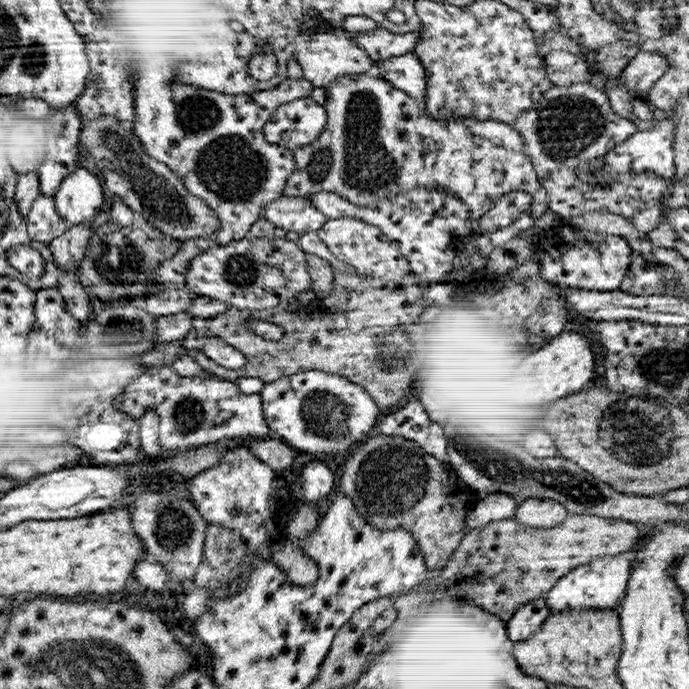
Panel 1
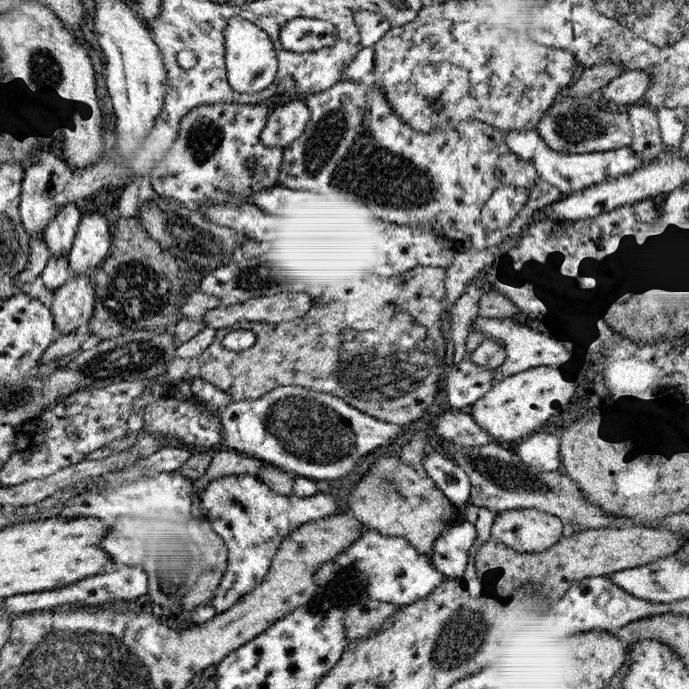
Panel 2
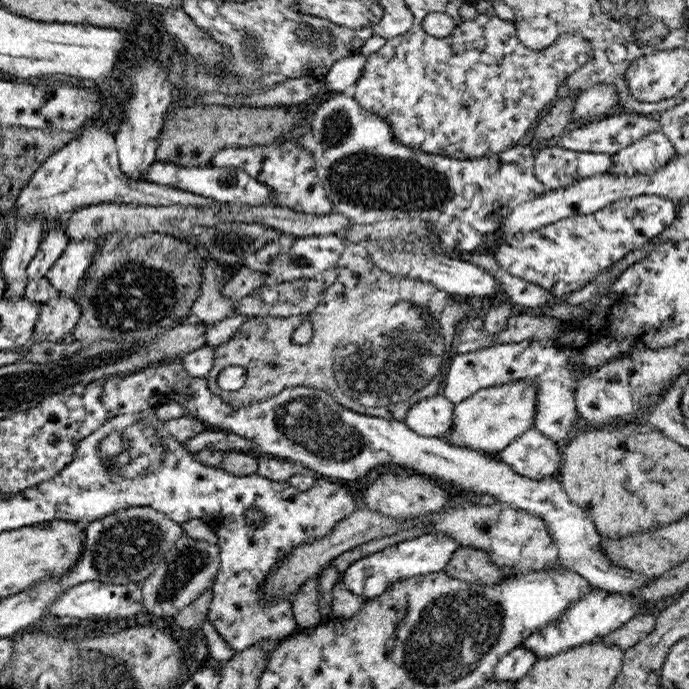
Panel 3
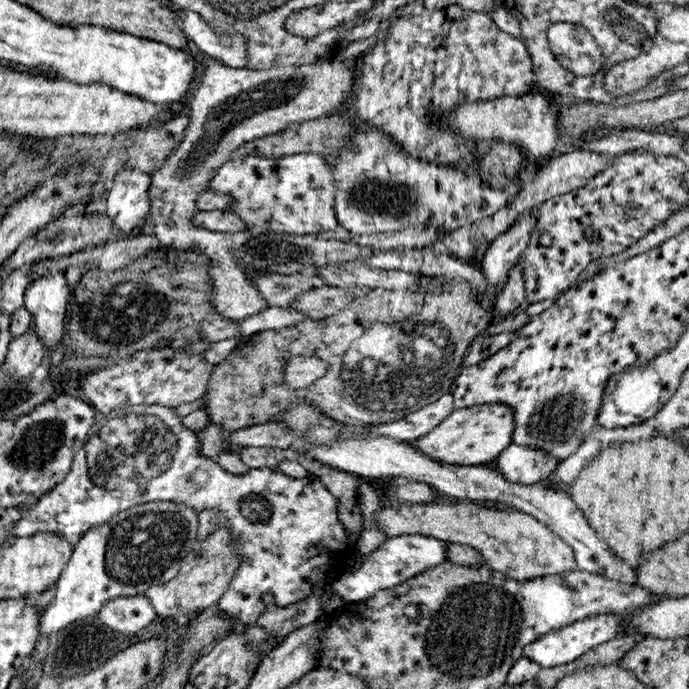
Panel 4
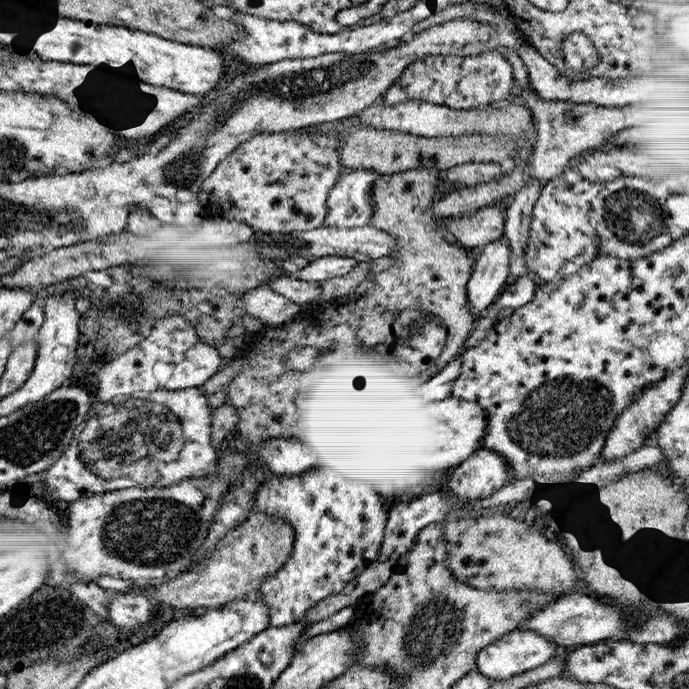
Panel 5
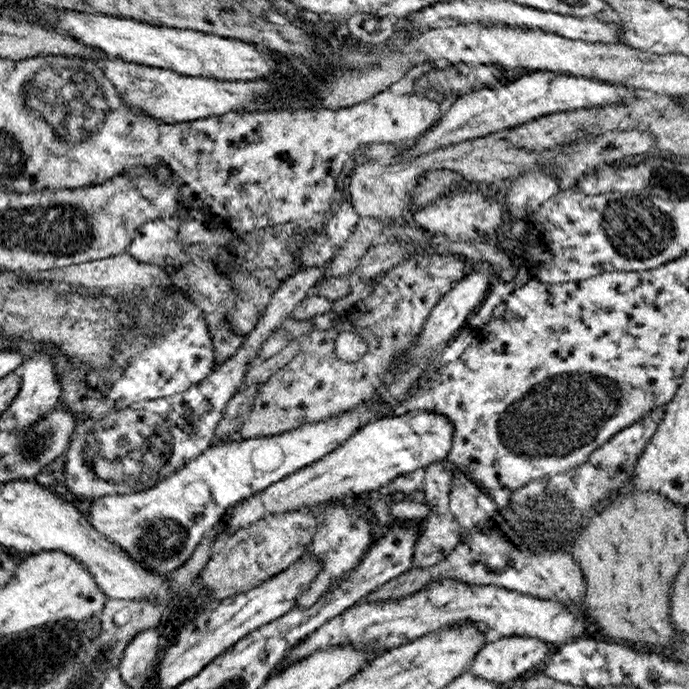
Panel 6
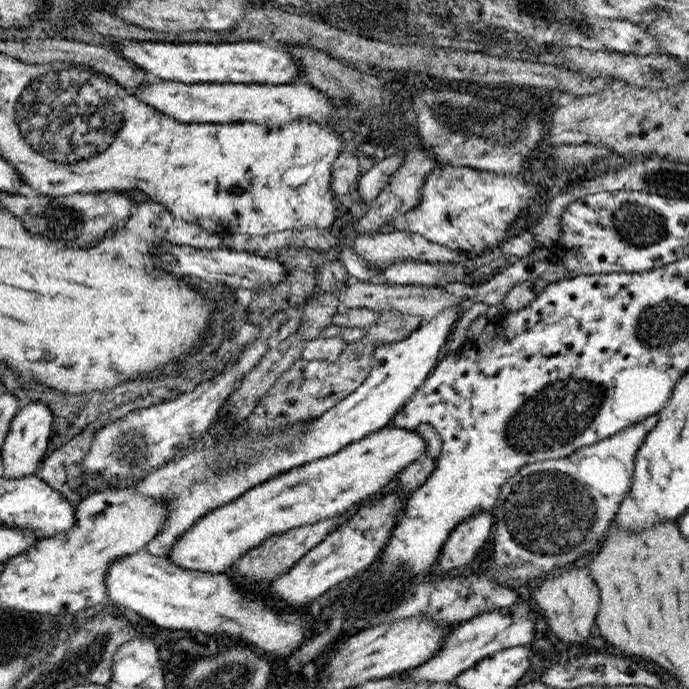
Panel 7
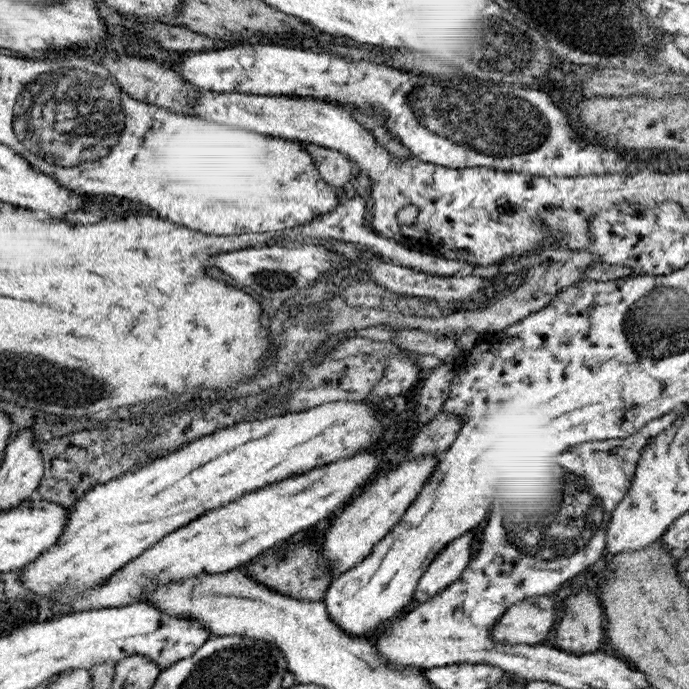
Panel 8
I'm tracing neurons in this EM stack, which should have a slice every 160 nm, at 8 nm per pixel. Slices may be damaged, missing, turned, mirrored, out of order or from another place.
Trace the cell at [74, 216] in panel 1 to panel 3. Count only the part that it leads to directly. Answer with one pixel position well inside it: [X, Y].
[72, 265]

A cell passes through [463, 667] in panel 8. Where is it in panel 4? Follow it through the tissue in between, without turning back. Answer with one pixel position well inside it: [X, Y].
[567, 644]

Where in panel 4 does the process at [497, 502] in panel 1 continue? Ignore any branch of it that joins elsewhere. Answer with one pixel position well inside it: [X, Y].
[404, 555]

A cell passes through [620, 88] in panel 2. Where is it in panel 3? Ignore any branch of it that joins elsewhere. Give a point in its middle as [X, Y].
[596, 101]

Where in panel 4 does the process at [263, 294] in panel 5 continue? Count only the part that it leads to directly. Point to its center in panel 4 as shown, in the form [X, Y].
[233, 106]

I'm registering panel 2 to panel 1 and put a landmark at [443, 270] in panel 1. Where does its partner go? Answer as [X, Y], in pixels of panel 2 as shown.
[441, 273]

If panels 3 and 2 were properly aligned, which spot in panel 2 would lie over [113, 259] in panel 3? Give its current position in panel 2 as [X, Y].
[118, 267]

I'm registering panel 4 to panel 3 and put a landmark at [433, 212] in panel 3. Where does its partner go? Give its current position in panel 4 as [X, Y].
[444, 225]

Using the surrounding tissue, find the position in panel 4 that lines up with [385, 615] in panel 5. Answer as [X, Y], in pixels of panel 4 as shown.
[419, 608]

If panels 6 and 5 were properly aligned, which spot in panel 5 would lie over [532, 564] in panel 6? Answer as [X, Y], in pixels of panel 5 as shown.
[526, 568]

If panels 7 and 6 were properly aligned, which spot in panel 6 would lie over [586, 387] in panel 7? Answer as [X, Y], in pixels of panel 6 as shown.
[591, 387]

